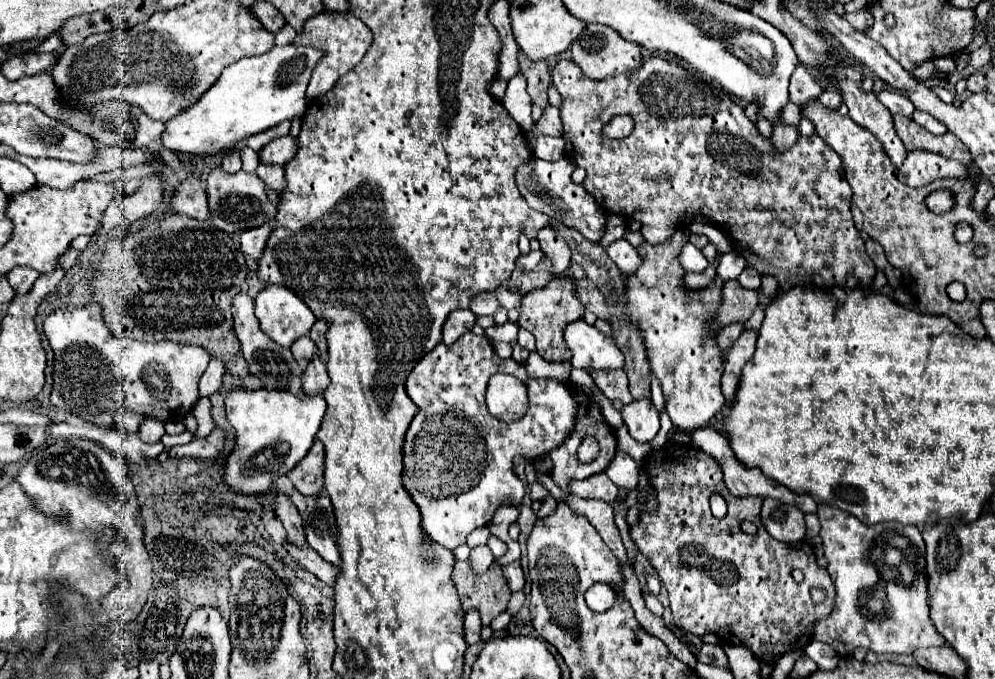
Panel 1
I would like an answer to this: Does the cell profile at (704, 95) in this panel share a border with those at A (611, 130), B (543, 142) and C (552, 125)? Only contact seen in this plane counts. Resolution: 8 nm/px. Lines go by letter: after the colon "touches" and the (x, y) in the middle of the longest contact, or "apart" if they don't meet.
A: touches (610, 120)
B: touches (564, 145)
C: touches (560, 121)

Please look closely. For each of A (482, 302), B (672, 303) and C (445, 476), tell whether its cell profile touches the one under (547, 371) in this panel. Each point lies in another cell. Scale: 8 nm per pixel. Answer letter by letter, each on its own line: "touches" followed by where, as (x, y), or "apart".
A: apart
B: apart
C: touches (544, 378)

